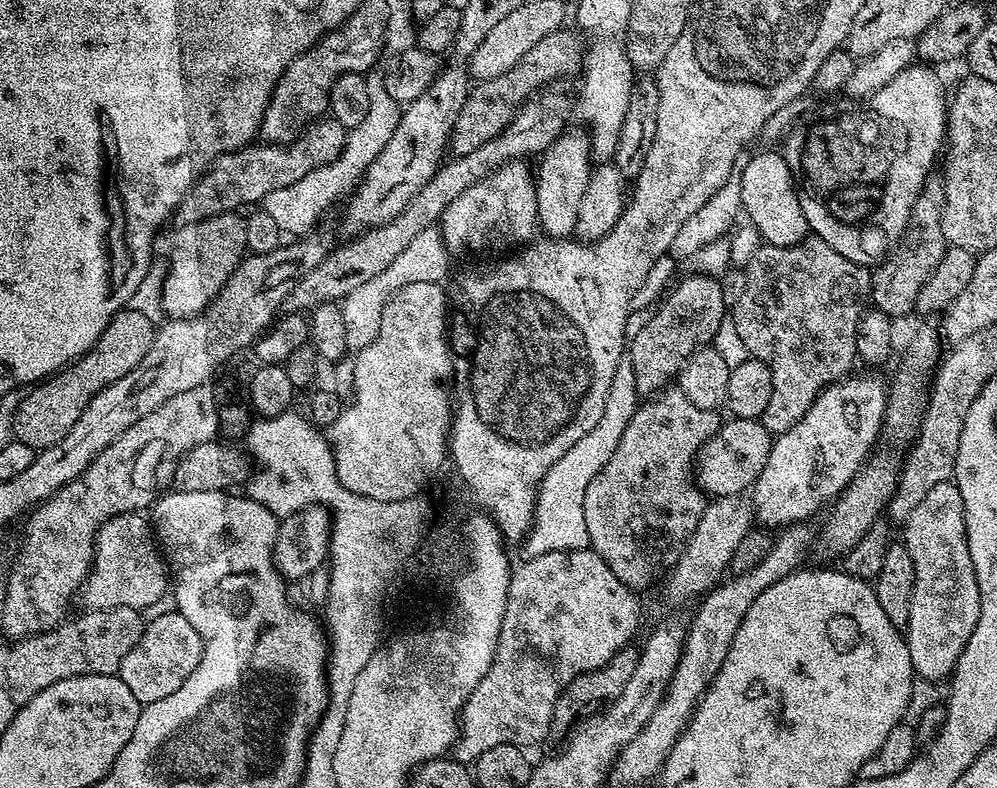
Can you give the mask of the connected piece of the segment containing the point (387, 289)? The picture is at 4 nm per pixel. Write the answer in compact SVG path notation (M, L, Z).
M433 226L422 230L422 234L417 234L410 241L410 246L406 246L406 250L402 250L402 254L398 254L398 258L394 258L394 262L390 262L386 270L382 270L382 274L370 278L370 282L363 286L350 290L350 294L342 302L349 351L360 351L376 337L378 326L382 322L382 310L388 305L388 299L398 290L414 282L441 283L445 279L443 276L448 272L448 260L450 261L450 253L444 247L444 241L440 239L440 229Z

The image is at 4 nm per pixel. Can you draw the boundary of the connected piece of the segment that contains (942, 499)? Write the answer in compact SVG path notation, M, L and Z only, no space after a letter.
M952 480L933 486L926 498L918 502L918 507L910 510L902 531L902 543L910 550L914 562L914 590L906 629L912 670L924 682L940 680L943 676L945 679L951 677L966 642L970 642L980 613L978 578L974 574L974 562L970 562L966 518L958 486Z

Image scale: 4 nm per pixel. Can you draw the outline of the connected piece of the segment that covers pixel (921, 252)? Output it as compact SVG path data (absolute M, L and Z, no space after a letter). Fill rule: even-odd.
M929 178L922 186L914 206L910 210L910 218L906 222L906 230L902 230L900 241L895 248L875 265L872 272L871 303L886 315L899 318L915 309L918 290L922 290L922 282L930 278L934 266L942 262L944 253L950 245L942 234L942 210L944 209L944 182L940 178Z

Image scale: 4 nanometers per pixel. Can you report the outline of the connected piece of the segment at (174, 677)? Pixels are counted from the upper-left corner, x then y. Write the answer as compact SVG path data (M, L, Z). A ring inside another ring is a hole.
M174 611L145 623L142 638L138 638L134 650L122 658L118 675L122 682L126 682L126 686L130 686L130 694L134 694L142 706L158 702L158 698L174 694L174 690L178 690L178 686L182 686L182 682L194 674L203 649L204 643L198 630L194 630L194 626L190 626L180 612Z

